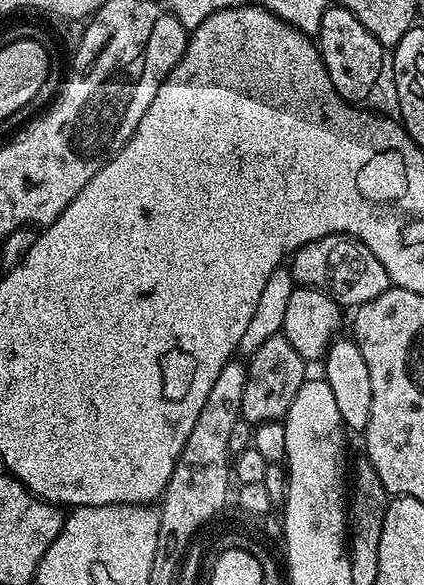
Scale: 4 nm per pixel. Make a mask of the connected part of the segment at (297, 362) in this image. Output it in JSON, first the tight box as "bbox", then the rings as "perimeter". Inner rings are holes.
{"bbox":[242,333,305,424],"perimeter":[[[282,333],[274,334],[255,354],[250,355],[246,363],[247,379],[245,380],[245,396],[243,397],[242,417],[252,424],[260,422],[277,422],[285,419],[293,404],[293,396],[297,396],[297,388],[304,382],[305,360],[289,344]]]}

